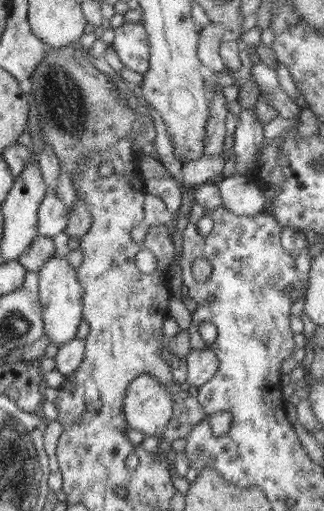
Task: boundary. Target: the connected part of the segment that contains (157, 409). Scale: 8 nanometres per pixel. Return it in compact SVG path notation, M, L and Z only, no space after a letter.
M138 375L126 389L123 408L126 422L146 436L161 438L173 408L169 388L151 375Z

